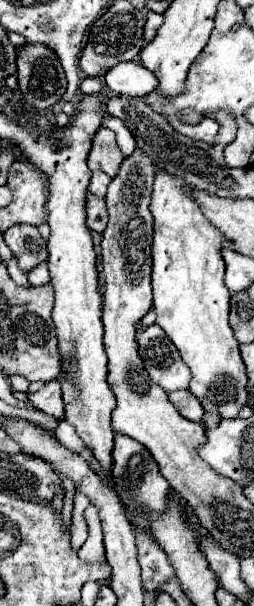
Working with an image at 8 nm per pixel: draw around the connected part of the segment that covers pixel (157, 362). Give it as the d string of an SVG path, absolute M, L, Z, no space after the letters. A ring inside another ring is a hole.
M150 325L138 337L140 357L150 379L164 387L164 391L186 389L190 383L190 369L182 361L174 343L164 335L162 327Z

